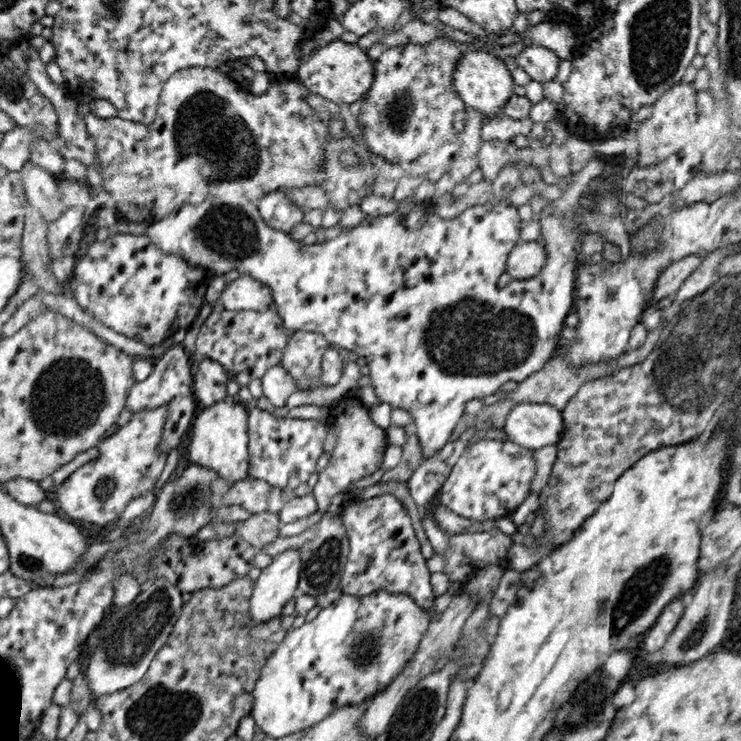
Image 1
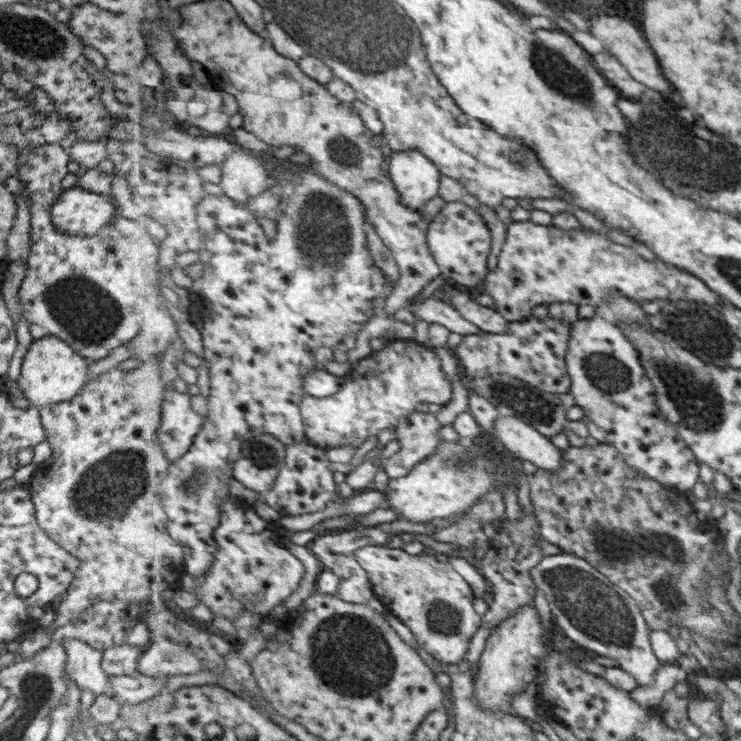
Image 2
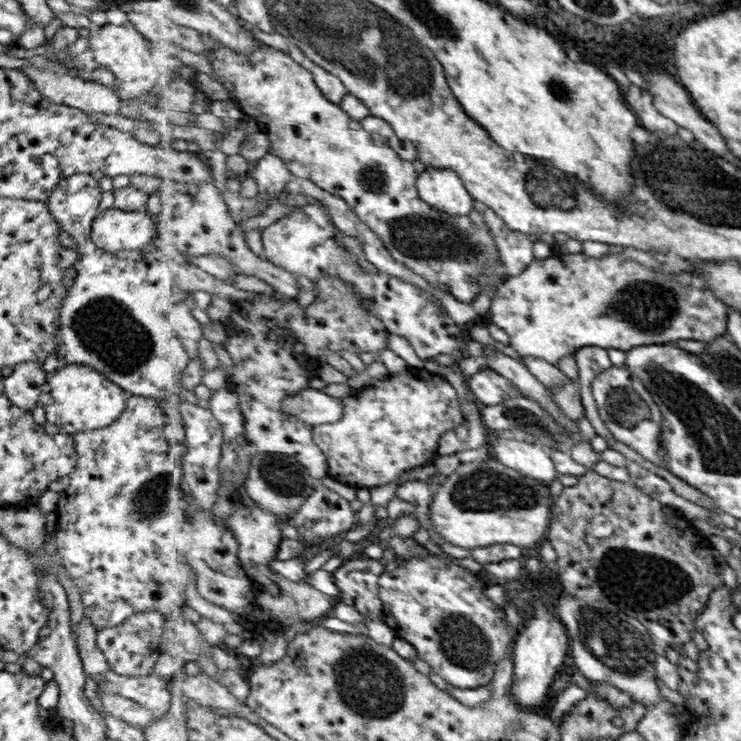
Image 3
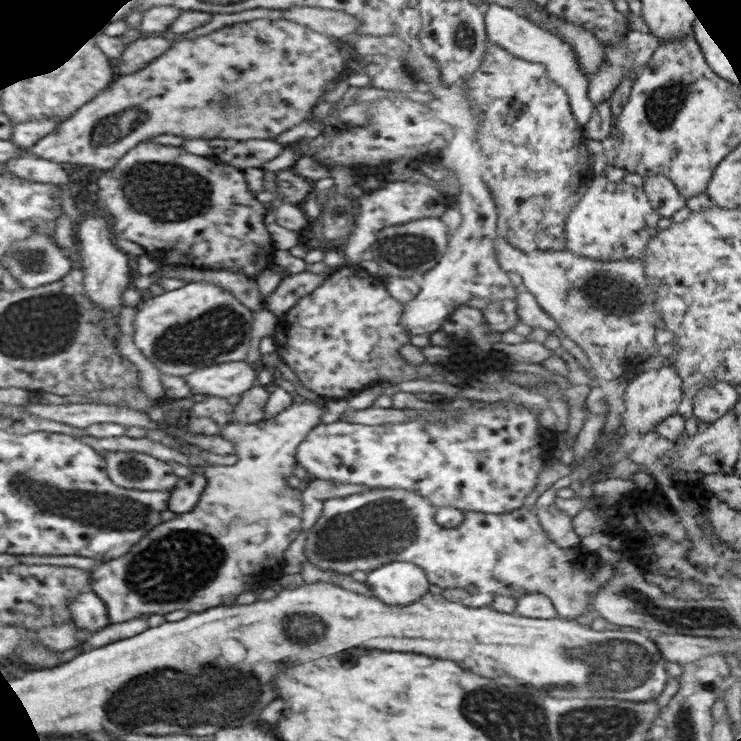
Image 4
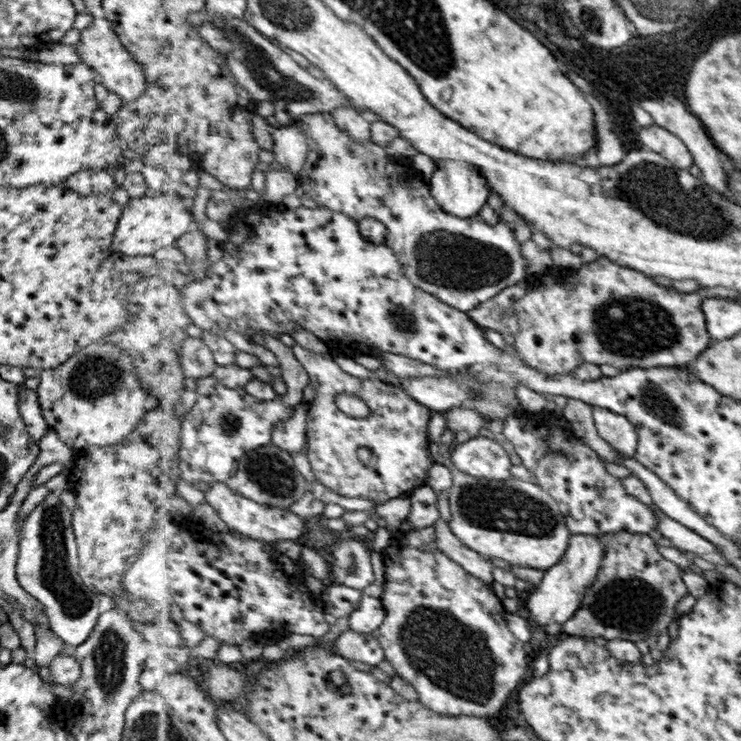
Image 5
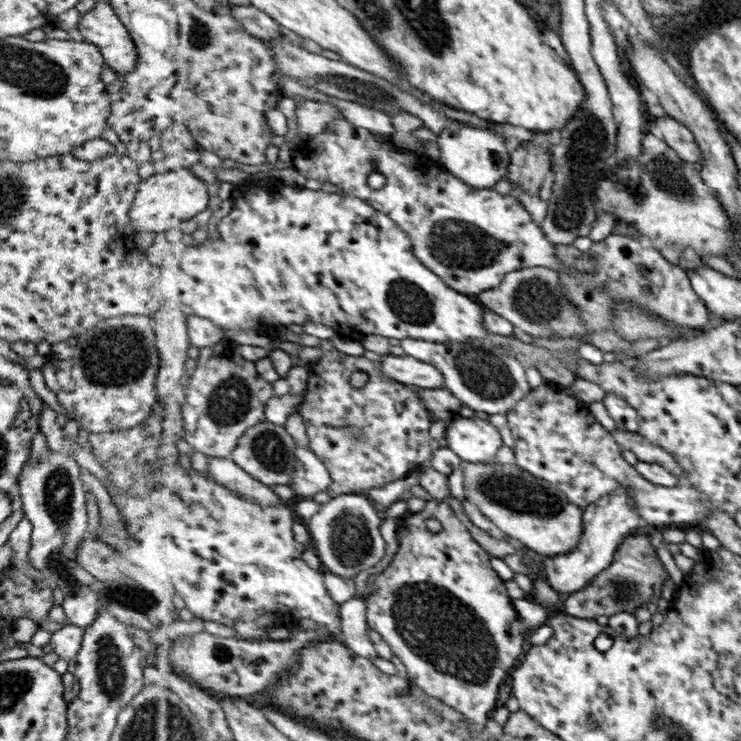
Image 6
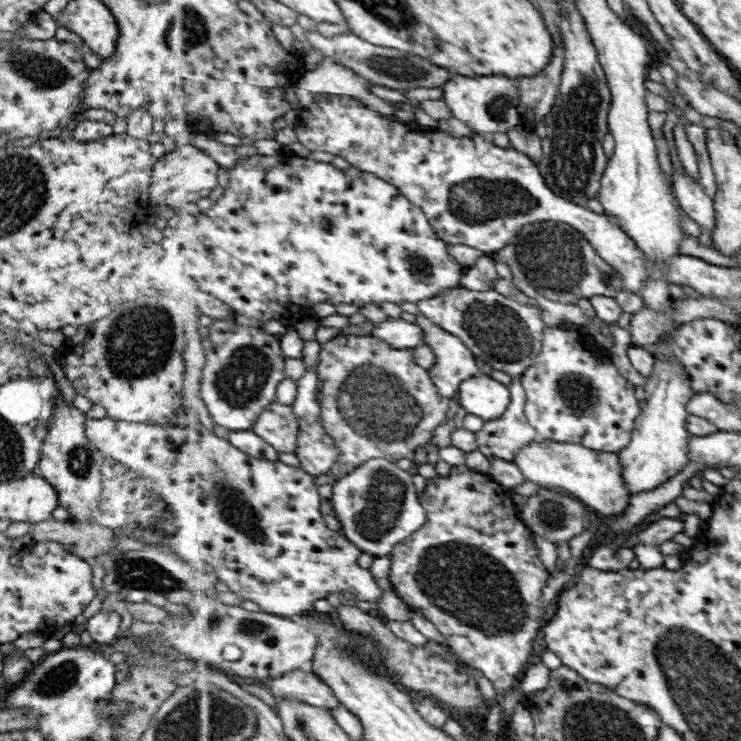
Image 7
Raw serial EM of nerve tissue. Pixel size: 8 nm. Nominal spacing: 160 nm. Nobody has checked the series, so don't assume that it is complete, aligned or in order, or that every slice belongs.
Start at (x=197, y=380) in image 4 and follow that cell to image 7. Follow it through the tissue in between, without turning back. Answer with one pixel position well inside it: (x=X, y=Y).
(x=487, y=398)

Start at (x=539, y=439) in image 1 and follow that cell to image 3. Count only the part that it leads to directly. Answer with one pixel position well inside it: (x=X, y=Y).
(x=444, y=189)

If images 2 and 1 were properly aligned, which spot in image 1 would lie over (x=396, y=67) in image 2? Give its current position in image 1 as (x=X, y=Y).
(x=658, y=405)

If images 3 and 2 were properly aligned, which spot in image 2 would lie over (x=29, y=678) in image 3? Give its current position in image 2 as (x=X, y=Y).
(x=11, y=654)

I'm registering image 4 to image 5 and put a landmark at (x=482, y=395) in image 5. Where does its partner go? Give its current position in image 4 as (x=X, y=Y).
(x=271, y=431)

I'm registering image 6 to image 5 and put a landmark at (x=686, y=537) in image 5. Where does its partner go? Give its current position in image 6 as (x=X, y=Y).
(x=689, y=523)

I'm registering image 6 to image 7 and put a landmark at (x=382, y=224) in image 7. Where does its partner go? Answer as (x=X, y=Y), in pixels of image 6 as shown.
(x=373, y=256)

